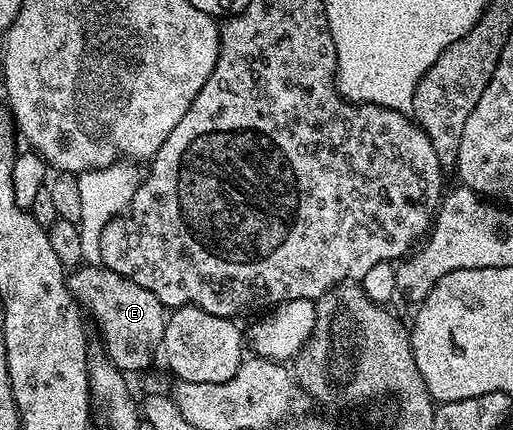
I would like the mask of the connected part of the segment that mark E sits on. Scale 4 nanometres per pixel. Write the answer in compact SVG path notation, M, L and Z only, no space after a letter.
M102 265L74 268L67 275L67 289L79 307L95 318L95 327L103 338L102 350L120 371L143 371L157 359L169 311L149 289L141 289L137 281L129 281L129 277L121 277L121 273L113 273L113 269Z

